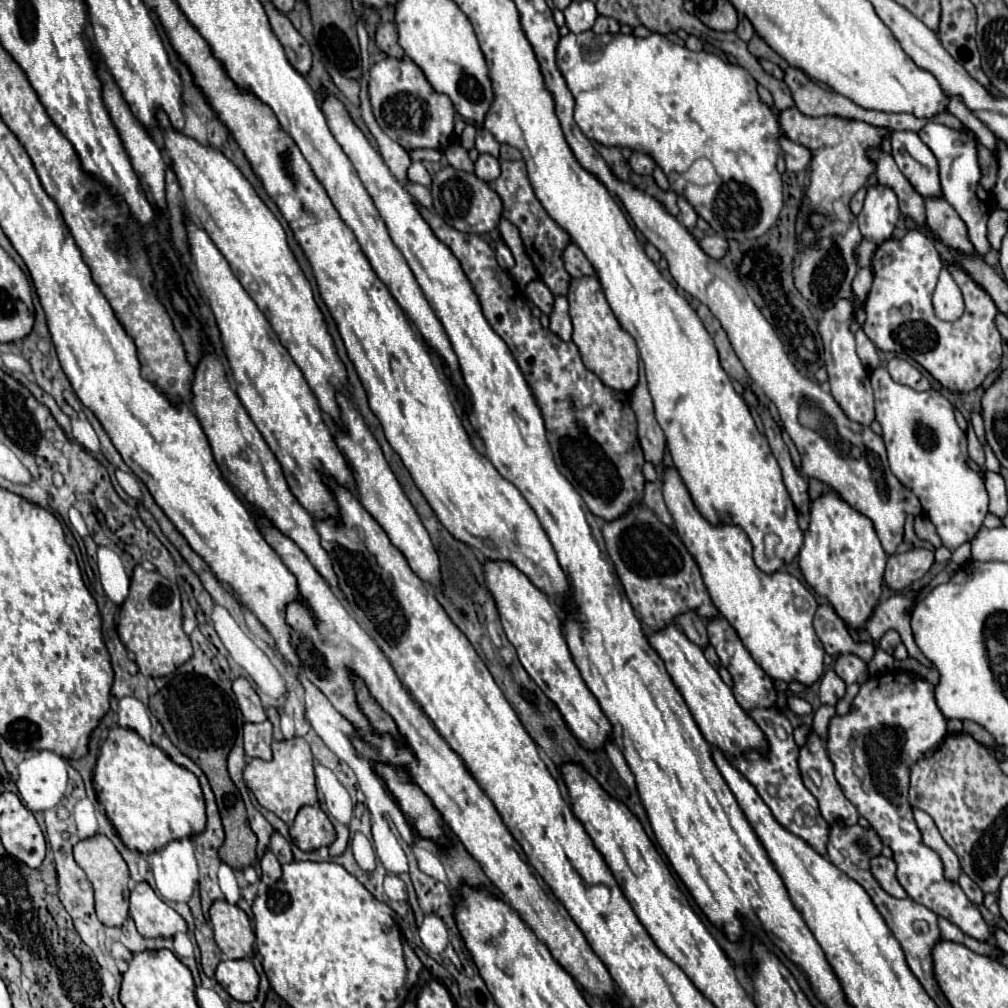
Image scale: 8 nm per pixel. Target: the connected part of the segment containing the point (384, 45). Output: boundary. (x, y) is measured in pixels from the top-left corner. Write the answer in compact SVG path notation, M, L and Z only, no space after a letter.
M379 23L377 27L377 37L375 37L375 45L387 53L389 57L395 57L395 59L401 59L405 53L403 49L399 47L399 41L397 41L397 29L393 23Z

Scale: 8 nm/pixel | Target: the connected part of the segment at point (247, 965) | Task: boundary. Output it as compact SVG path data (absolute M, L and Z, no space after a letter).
M223 959L215 979L237 1001L253 1001L257 995L259 975L249 959Z

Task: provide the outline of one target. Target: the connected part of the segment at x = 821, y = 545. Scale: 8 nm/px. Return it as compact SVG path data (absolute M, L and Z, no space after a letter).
M825 491L823 497L813 501L809 529L805 531L805 541L799 551L799 567L809 587L821 597L827 597L835 613L855 631L865 629L865 621L869 621L879 603L885 563L887 555L873 523L865 515L851 509L833 491Z

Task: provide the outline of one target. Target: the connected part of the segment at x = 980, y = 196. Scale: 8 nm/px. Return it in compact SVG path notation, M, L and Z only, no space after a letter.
M927 123L919 131L921 141L931 149L939 163L939 179L941 179L941 193L949 201L949 205L957 211L957 215L965 221L969 231L969 241L979 255L991 251L987 241L987 219L989 219L989 193L979 185L979 163L977 163L977 149L973 133L959 133L939 123Z

